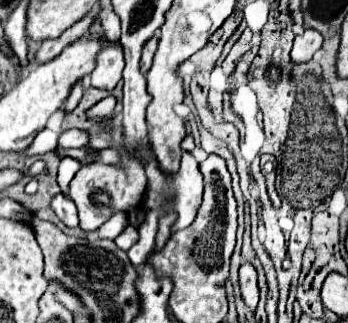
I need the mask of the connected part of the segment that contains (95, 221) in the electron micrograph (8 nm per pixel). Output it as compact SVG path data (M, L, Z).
M119 146L121 150L121 166L103 166L101 162L81 166L81 170L75 174L75 178L69 184L69 192L65 194L69 200L75 202L79 210L79 228L85 232L99 230L99 226L109 220L119 210L131 210L139 206L141 198L145 196L147 188L147 176L141 164L129 156L129 152Z

